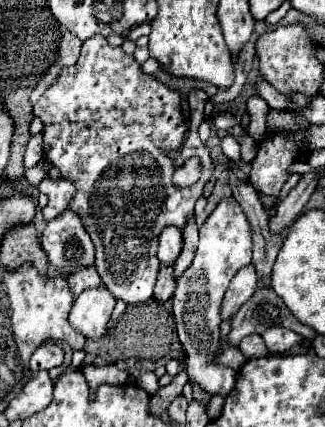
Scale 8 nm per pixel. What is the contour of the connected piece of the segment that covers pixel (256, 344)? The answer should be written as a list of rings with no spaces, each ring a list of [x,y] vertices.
[[[248,335],[248,337],[244,337],[238,347],[240,347],[240,351],[244,353],[246,359],[254,359],[254,357],[260,357],[260,355],[268,353],[260,335]]]

